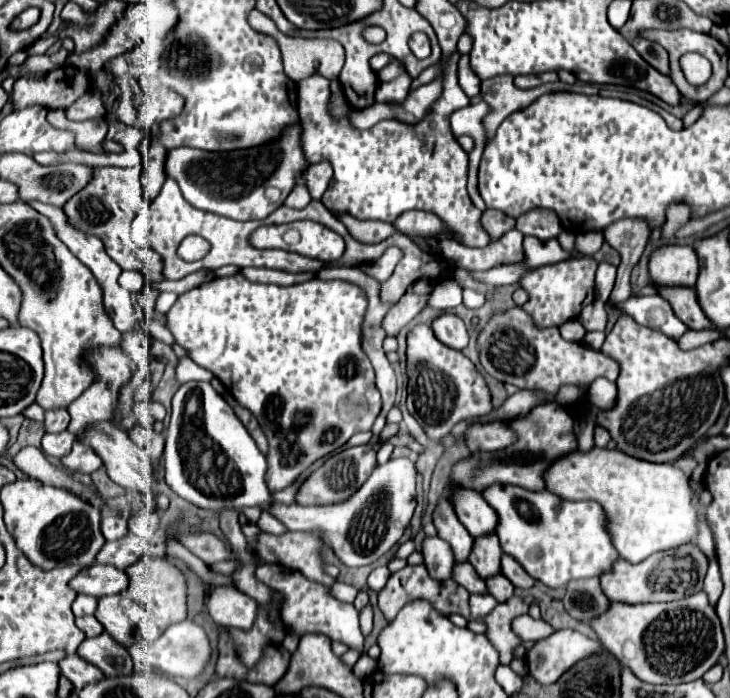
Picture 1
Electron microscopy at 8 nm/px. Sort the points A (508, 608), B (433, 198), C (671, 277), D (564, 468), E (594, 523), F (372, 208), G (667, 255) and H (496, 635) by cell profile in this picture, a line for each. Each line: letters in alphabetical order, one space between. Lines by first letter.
A H
B F
C G
D
E

